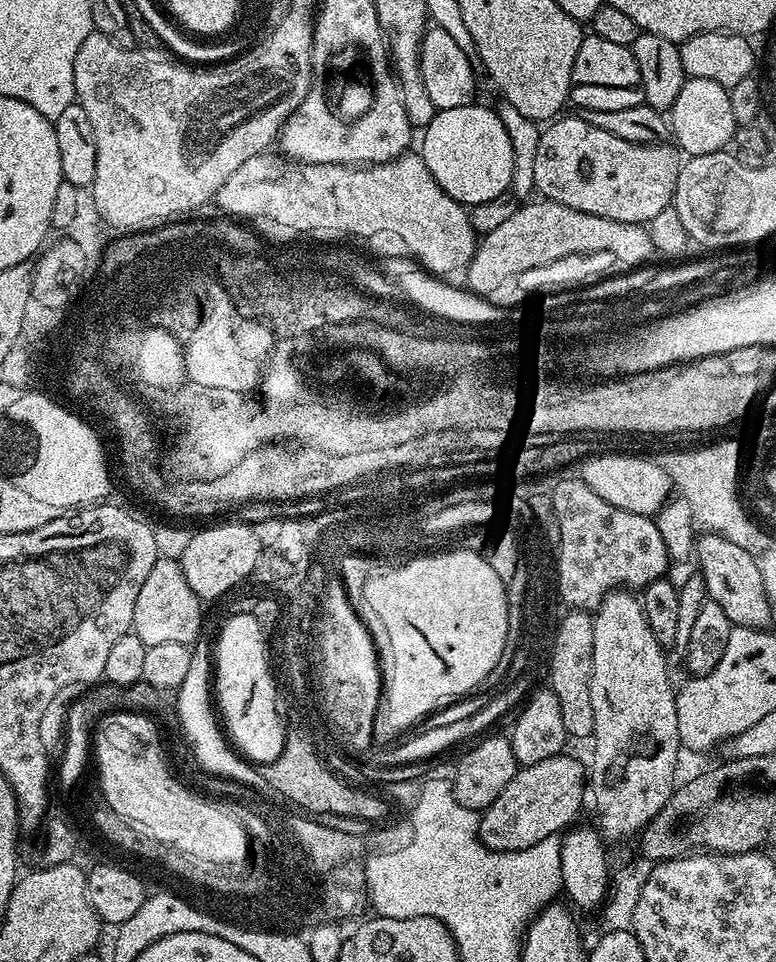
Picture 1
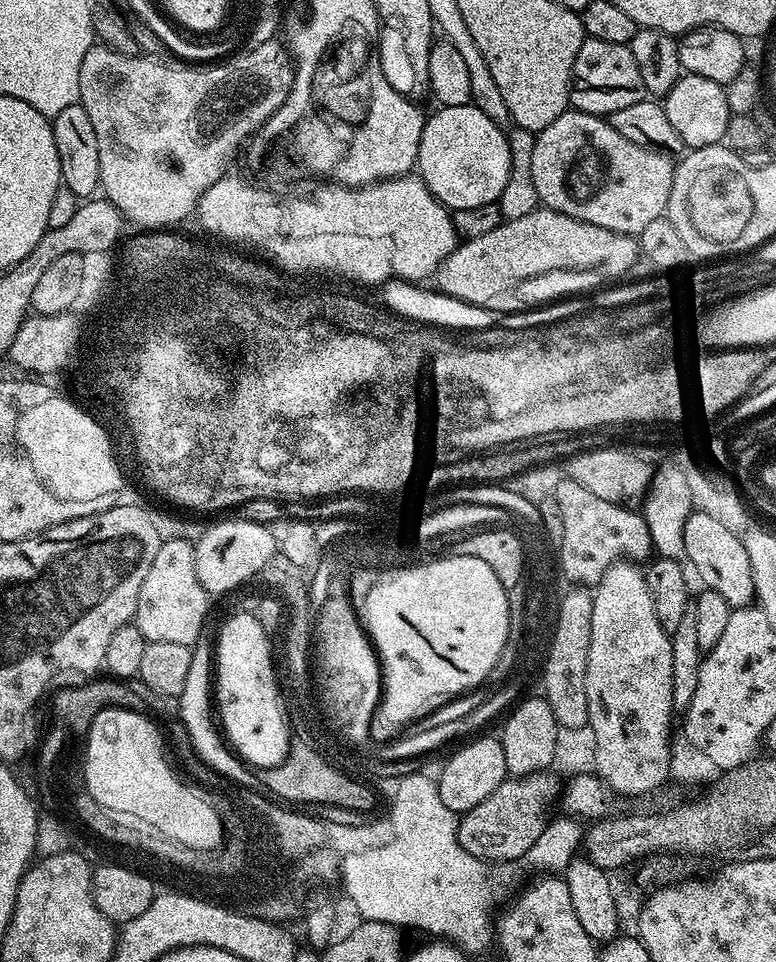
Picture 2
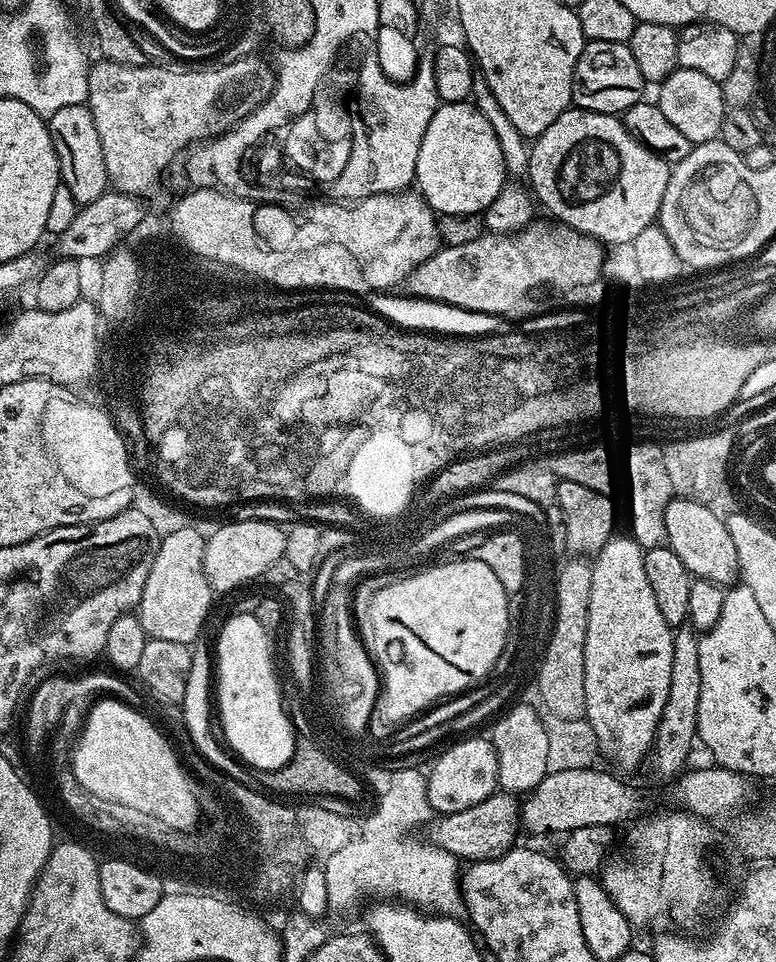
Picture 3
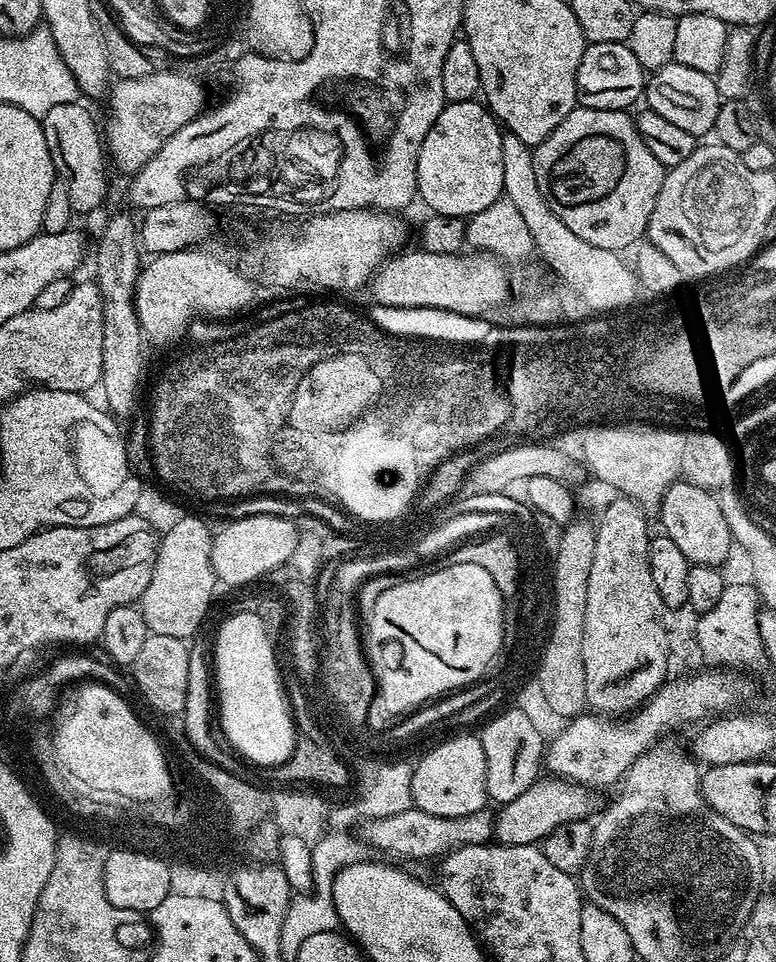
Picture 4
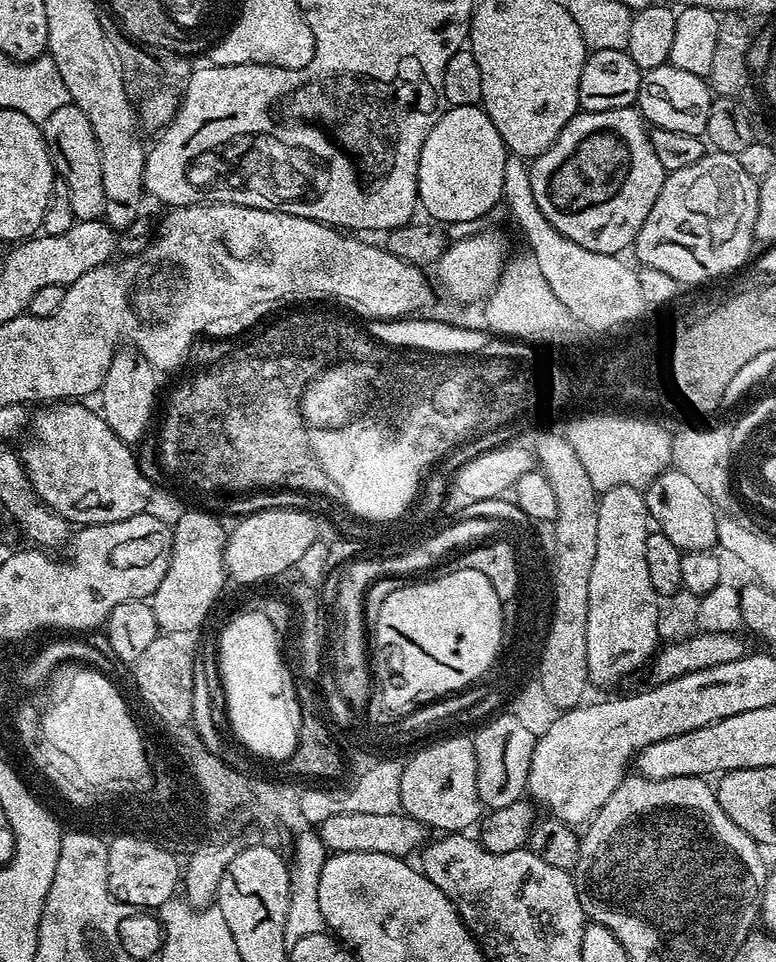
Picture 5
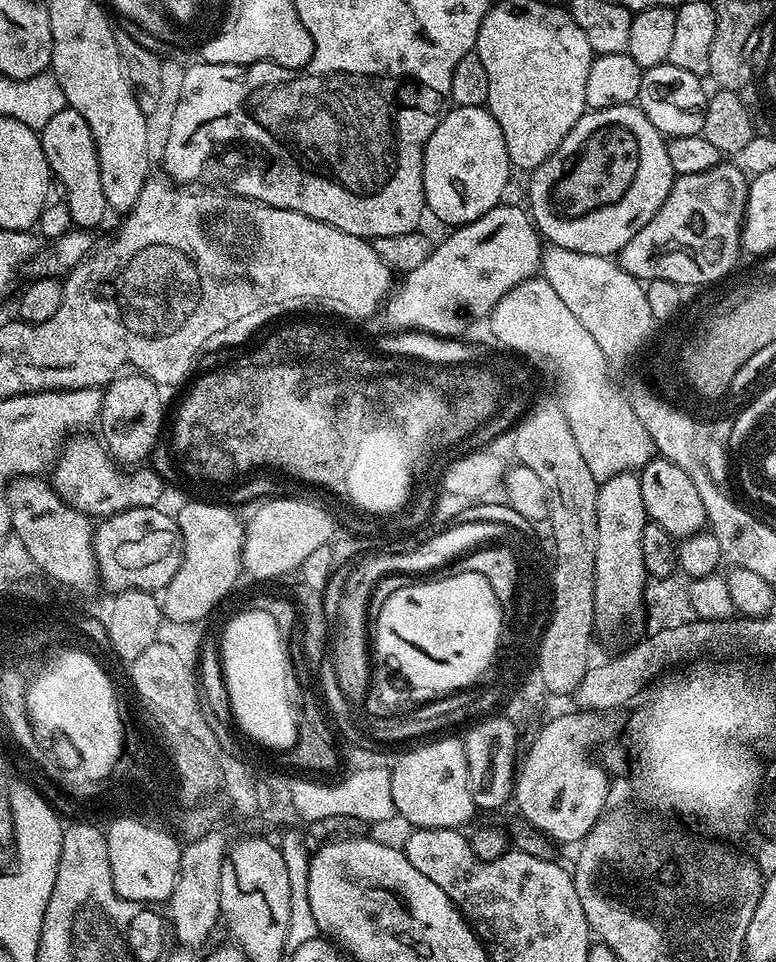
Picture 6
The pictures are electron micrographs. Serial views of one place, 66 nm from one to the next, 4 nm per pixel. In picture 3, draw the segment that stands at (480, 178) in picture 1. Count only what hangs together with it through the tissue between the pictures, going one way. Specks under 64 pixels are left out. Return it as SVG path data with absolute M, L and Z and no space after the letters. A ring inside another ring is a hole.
M472 102L441 103L434 118L430 118L430 126L426 126L426 134L422 134L422 150L418 150L414 184L424 201L439 215L480 214L490 206L505 183L502 149L490 123L486 122Z

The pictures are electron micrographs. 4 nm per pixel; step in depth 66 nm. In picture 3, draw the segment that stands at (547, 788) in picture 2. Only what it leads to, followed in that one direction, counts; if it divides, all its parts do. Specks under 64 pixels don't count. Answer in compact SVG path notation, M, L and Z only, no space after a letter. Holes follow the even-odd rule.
M498 790L492 793L490 798L484 799L482 802L472 806L468 810L447 813L446 815L439 817L433 823L433 826L435 826L432 830L432 842L438 845L439 848L446 850L448 853L454 854L458 860L466 862L471 862L473 860L493 860L508 852L509 849L515 847L515 844L517 843L516 836L517 834L520 834L521 807L519 799L513 793Z

